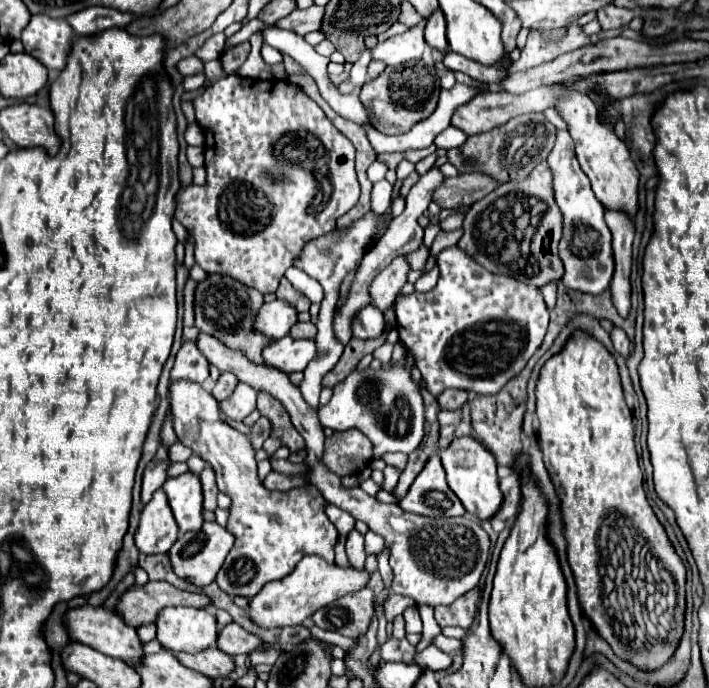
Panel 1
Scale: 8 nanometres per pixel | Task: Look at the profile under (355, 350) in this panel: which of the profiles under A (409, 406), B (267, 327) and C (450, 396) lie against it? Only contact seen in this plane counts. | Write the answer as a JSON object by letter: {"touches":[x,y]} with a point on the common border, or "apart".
{"A":{"touches":[344,378]},"B":"apart","C":"apart"}

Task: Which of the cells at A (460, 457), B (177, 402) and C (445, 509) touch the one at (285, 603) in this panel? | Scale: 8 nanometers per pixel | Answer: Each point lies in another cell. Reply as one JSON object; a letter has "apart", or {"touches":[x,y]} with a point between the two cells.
{"A":"apart","B":{"touches":[292,570]},"C":"apart"}

